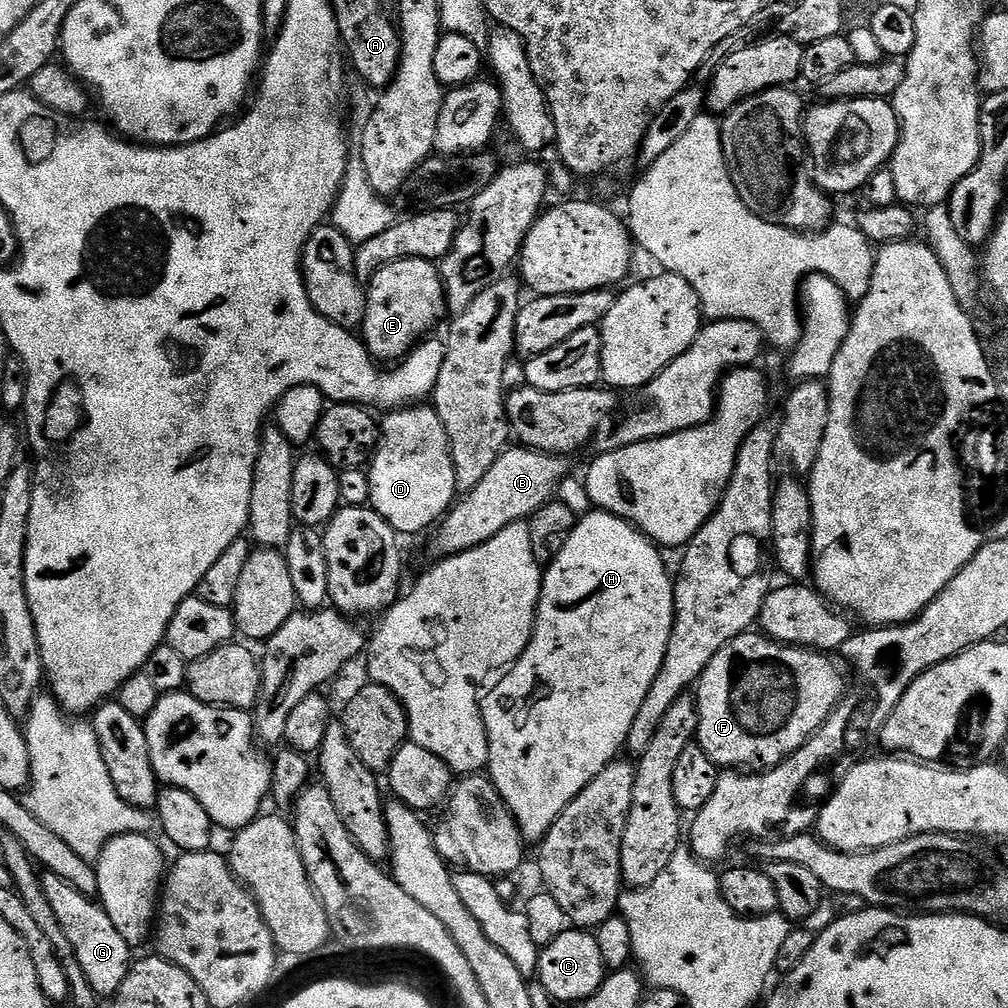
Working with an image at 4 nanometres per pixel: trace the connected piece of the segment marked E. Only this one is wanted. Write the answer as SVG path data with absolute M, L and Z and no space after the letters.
M413 256L398 262L384 264L379 268L373 274L371 280L367 281L366 295L368 301L364 311L362 339L369 354L380 362L383 362L383 360L396 362L408 356L412 349L431 333L428 331L439 322L440 315L445 315L446 312L444 280L440 277L439 267L431 260L423 260Z

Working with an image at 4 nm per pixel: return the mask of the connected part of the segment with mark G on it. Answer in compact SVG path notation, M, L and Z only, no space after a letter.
M45 871L40 877L41 890L46 894L47 902L50 902L51 909L57 915L62 930L74 946L74 954L86 976L86 981L93 987L100 998L115 997L122 982L126 982L126 974L134 963L134 948L127 944L126 939L118 934L117 927L110 920L110 916L103 905L93 897L82 894L70 886L58 874Z

